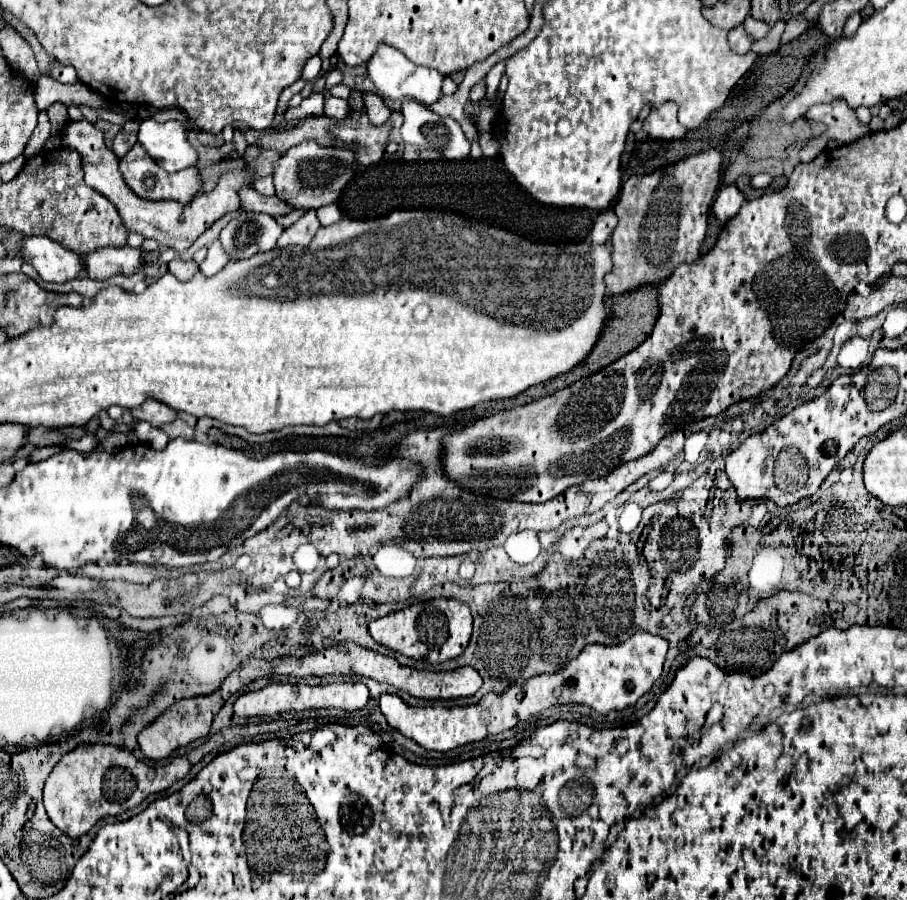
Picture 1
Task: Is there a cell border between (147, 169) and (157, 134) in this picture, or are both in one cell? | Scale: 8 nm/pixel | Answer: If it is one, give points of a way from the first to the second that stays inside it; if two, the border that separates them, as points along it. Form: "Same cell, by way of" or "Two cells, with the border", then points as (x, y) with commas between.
Two cells, with the border (137, 142), (140, 142), (145, 152), (148, 152), (148, 155), (166, 171), (176, 172), (186, 170), (188, 167), (197, 166)

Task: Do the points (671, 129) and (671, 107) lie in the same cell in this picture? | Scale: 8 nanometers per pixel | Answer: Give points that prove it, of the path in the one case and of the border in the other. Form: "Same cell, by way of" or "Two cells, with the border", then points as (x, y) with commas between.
Same cell, by way of (672, 118)

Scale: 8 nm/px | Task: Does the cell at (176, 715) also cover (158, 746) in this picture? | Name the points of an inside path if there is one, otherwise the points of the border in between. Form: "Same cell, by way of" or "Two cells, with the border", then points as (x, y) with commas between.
Same cell, by way of (164, 728)

